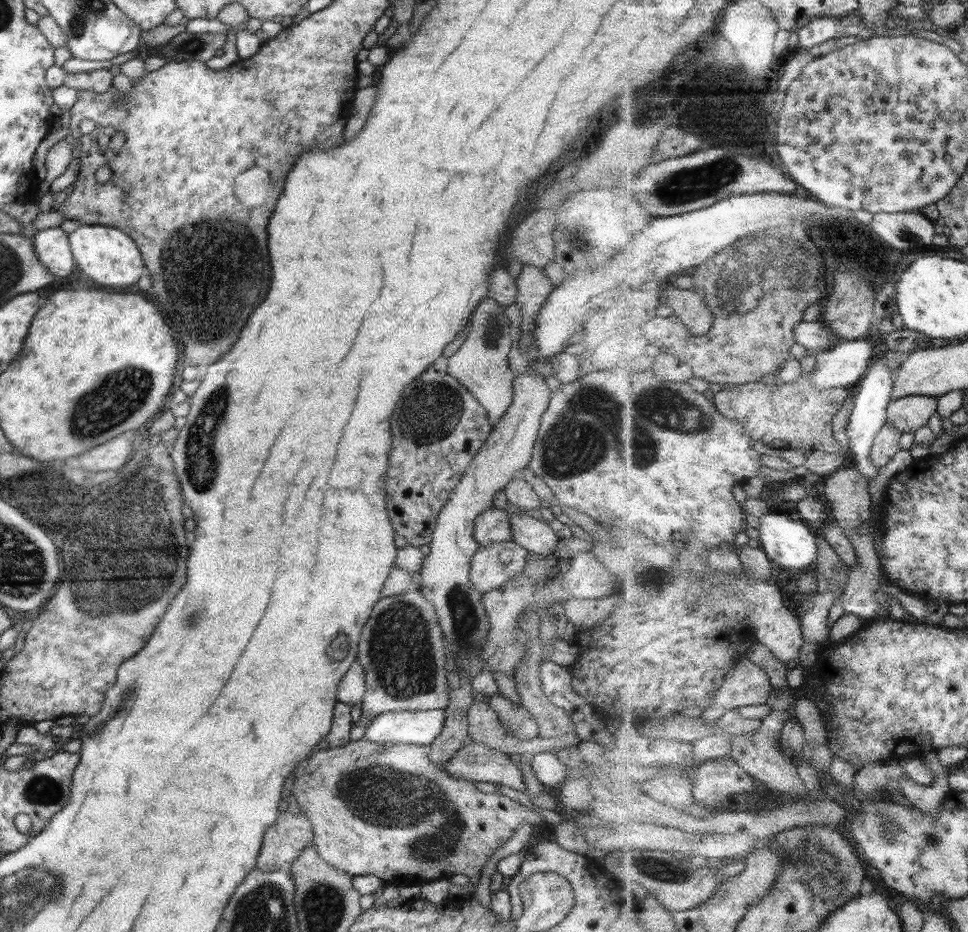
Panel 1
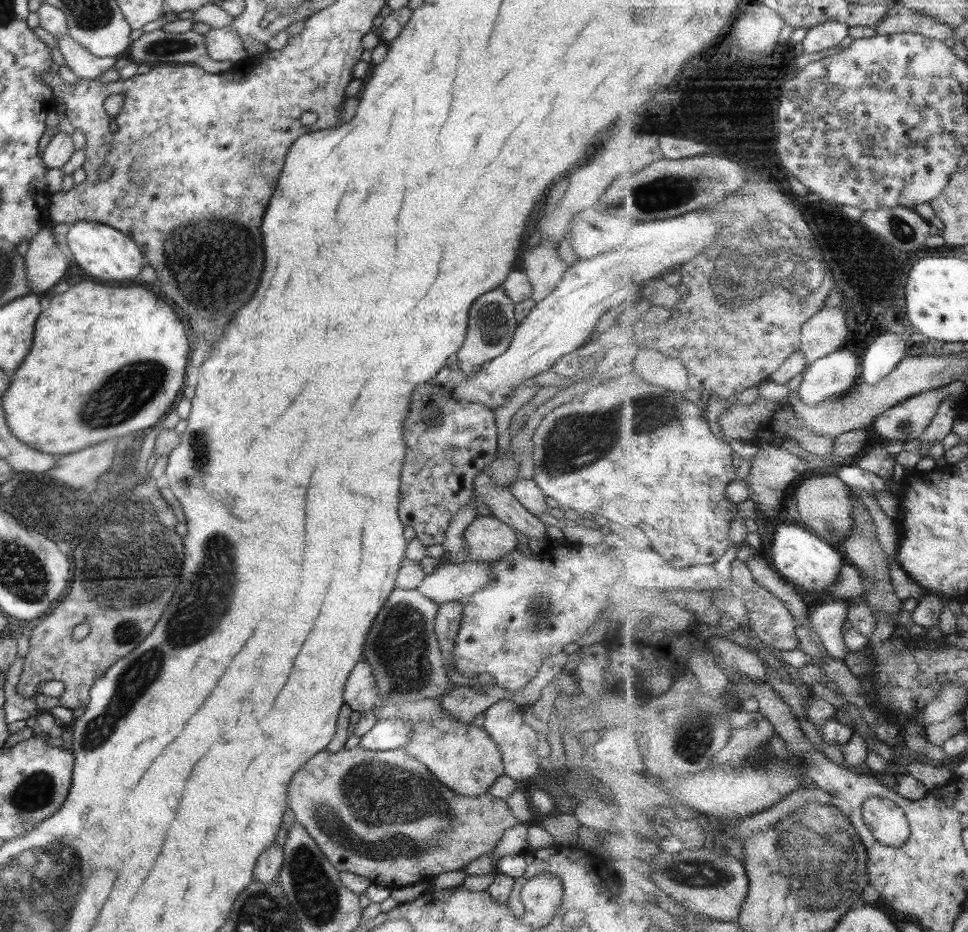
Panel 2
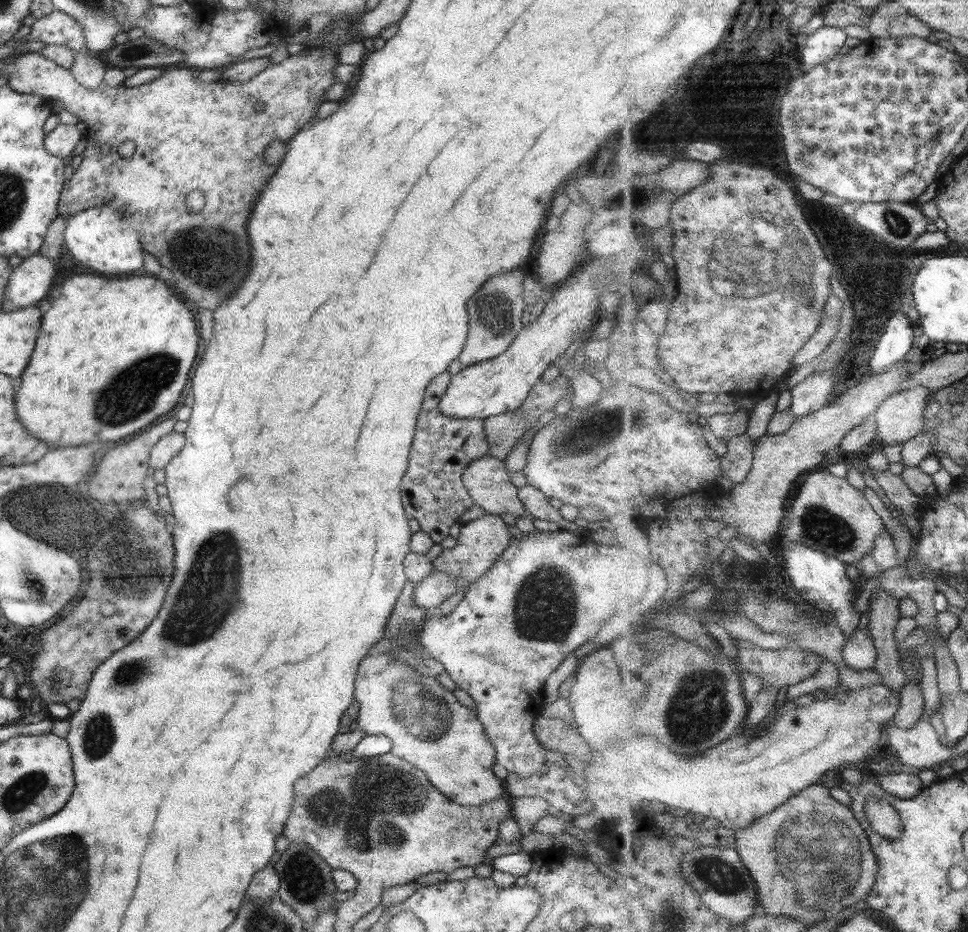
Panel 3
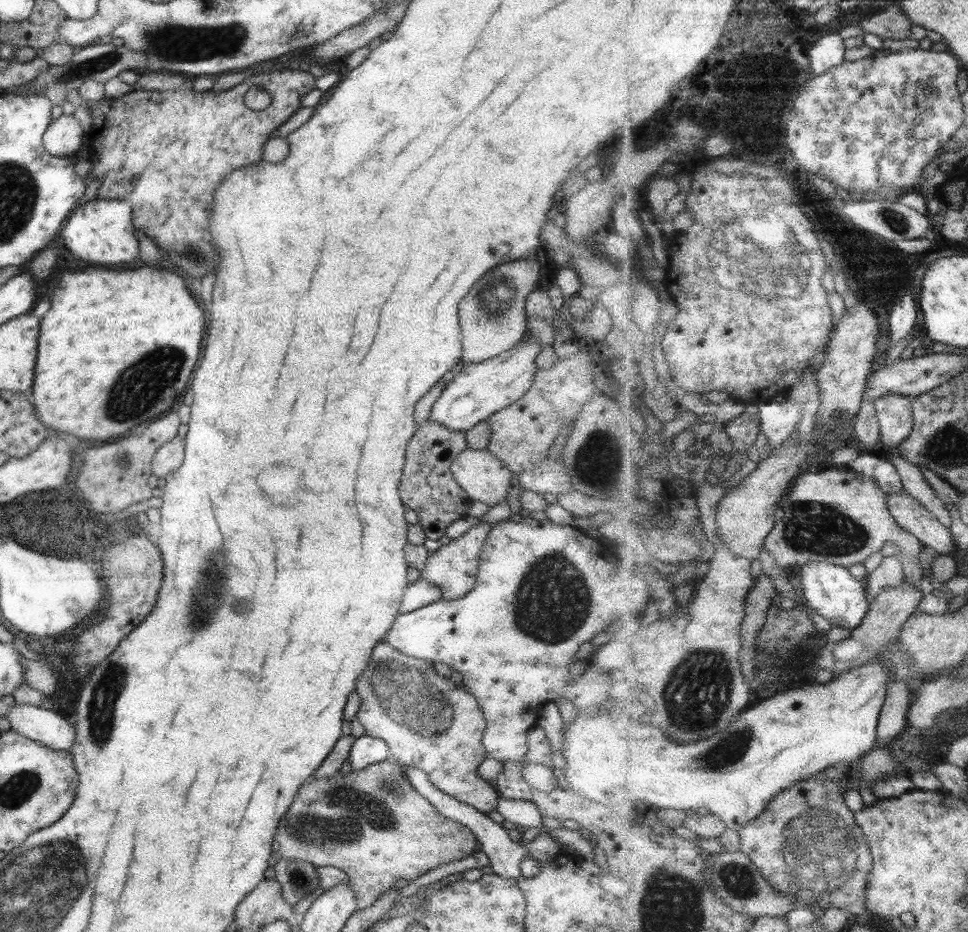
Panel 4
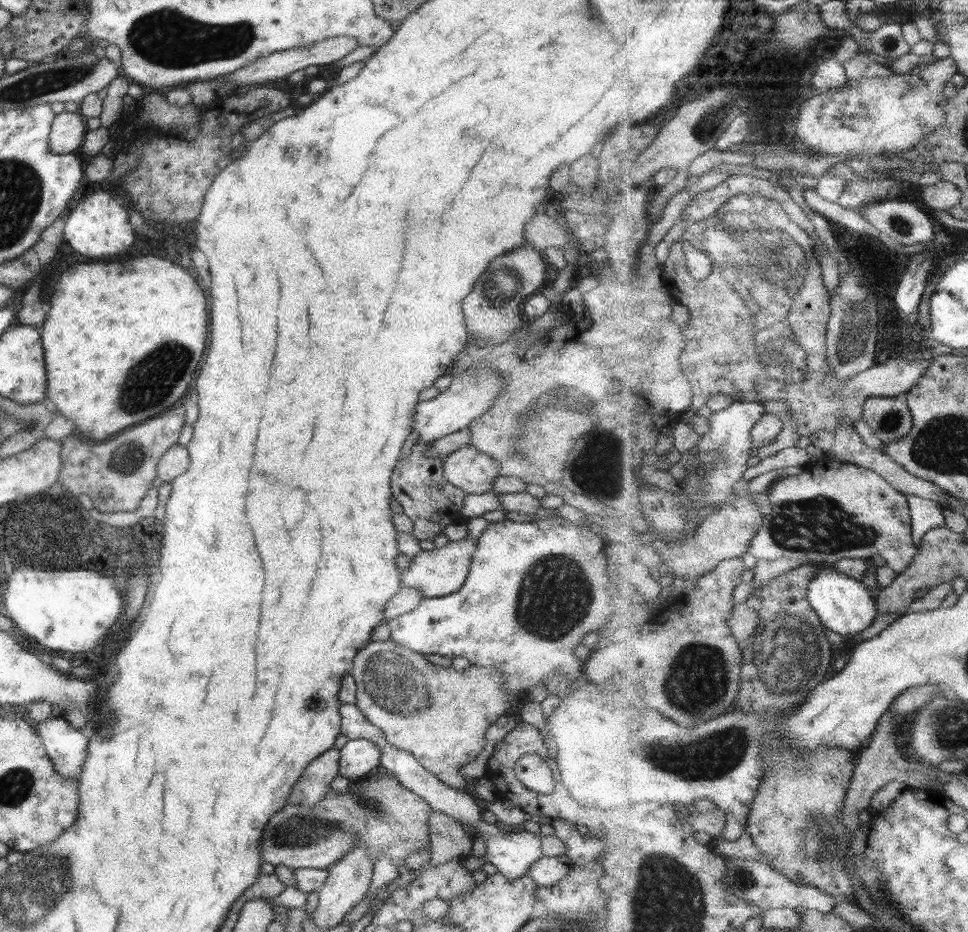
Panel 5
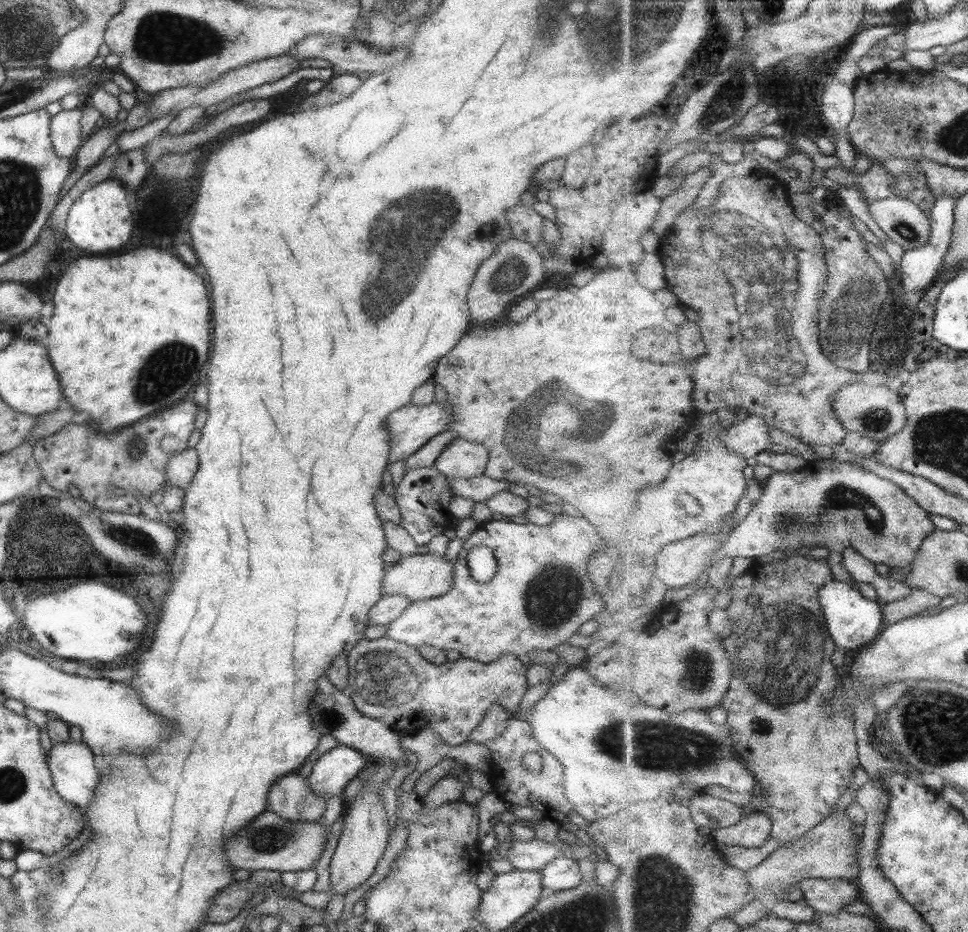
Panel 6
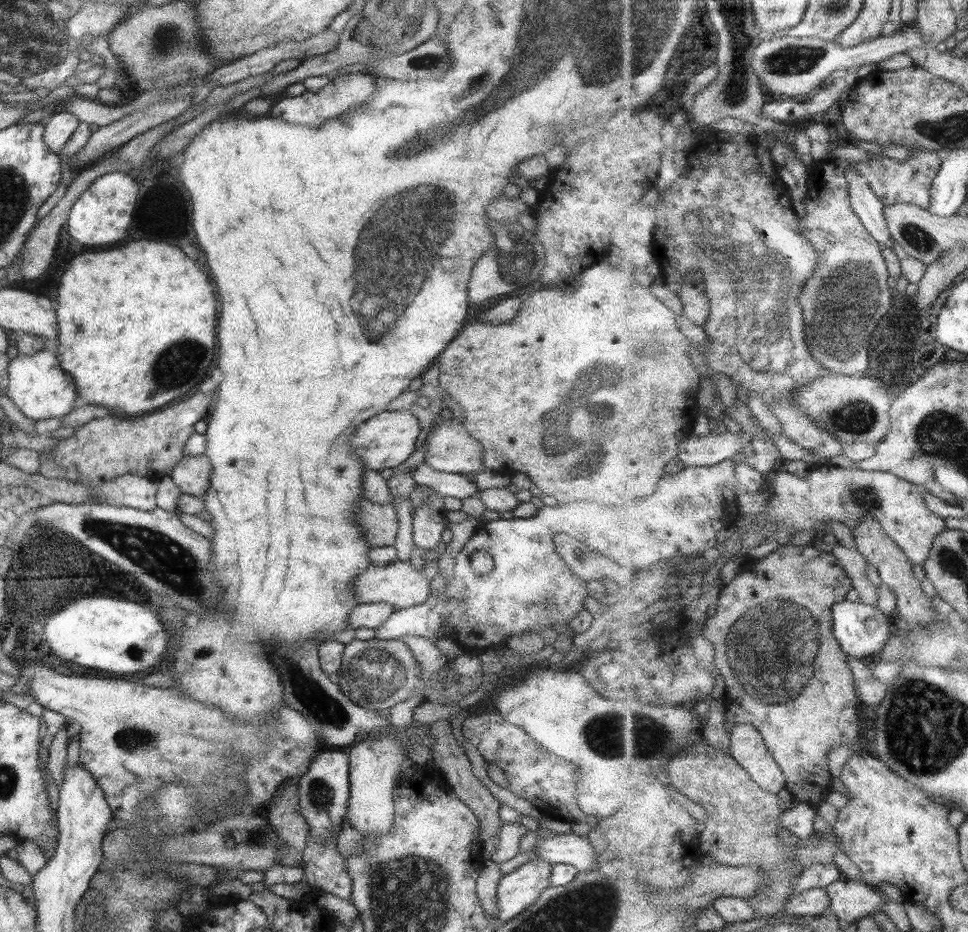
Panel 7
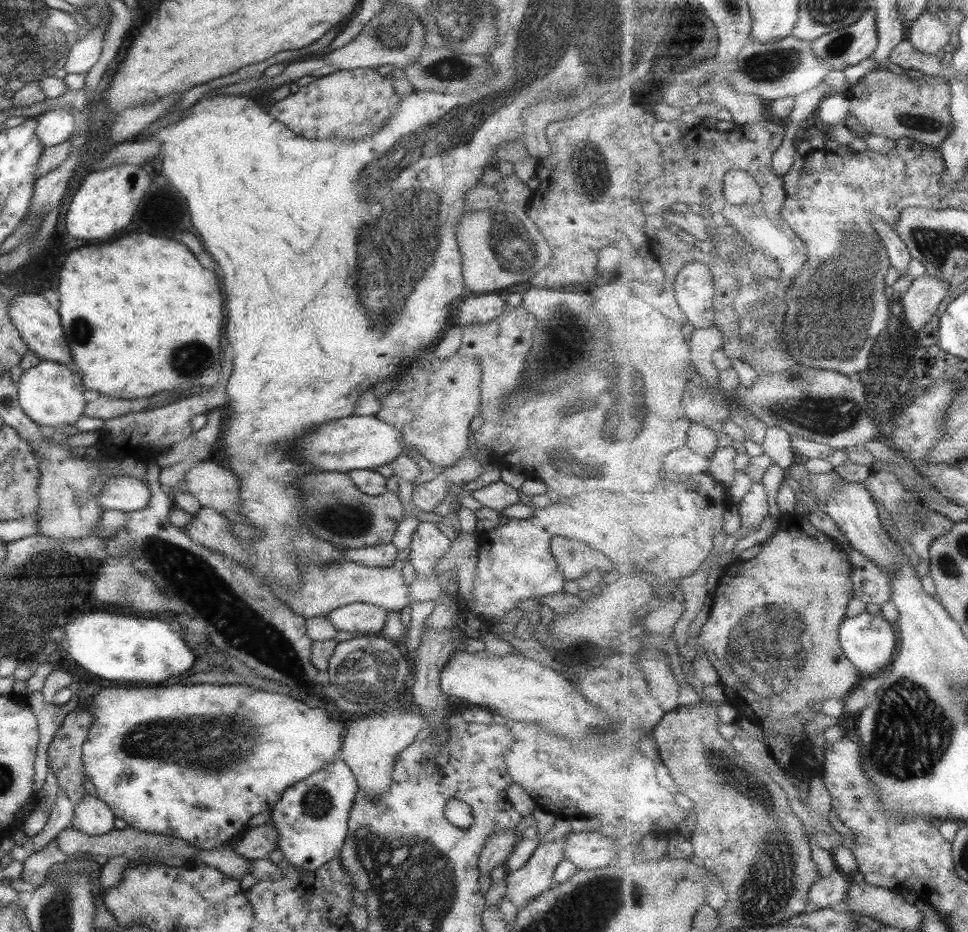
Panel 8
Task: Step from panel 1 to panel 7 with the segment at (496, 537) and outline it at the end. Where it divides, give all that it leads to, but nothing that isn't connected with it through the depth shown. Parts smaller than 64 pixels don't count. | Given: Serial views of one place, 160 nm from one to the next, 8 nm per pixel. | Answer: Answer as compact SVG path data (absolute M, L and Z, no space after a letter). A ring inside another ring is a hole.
M393 561L385 566L369 565L353 580L354 598L358 604L385 603L390 604L394 611L421 604L430 596L429 581L423 570L415 570L408 562Z

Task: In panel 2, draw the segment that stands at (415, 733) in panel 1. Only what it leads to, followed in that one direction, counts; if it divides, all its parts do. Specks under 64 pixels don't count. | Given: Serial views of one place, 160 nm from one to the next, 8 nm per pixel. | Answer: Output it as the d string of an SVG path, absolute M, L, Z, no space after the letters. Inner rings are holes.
M400 718L377 720L375 724L360 737L358 746L363 750L387 751L401 748L408 739L410 728L408 722Z

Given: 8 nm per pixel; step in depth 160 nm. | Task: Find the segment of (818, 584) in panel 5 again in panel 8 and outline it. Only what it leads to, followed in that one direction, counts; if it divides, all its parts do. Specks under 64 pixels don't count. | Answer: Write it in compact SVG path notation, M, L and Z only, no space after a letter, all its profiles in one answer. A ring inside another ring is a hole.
M867 610L858 615L845 617L840 626L840 644L849 660L856 664L863 675L877 676L888 673L893 663L893 654L897 650L897 634L882 613L873 614Z

